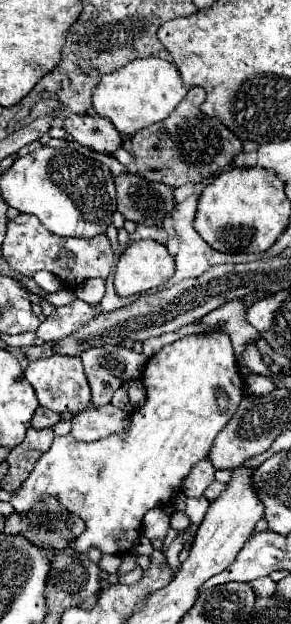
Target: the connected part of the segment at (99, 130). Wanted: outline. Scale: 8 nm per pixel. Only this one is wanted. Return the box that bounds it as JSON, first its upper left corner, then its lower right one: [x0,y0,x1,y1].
[63,115,123,155]

